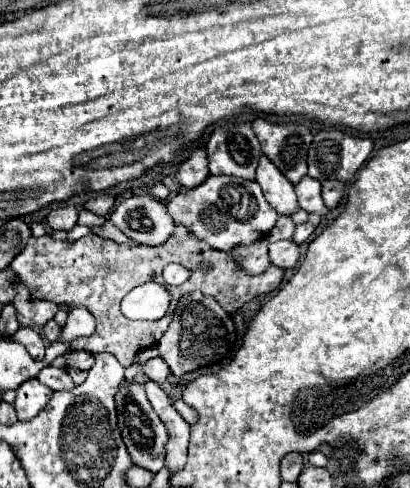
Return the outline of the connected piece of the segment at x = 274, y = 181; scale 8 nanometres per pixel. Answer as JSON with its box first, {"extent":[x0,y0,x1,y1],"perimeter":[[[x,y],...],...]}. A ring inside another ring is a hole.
{"extent":[257,156,299,216],"perimeter":[[[261,156],[259,168],[257,168],[257,182],[263,188],[267,202],[273,206],[273,210],[277,210],[279,216],[291,216],[299,210],[293,184],[265,156]]]}

